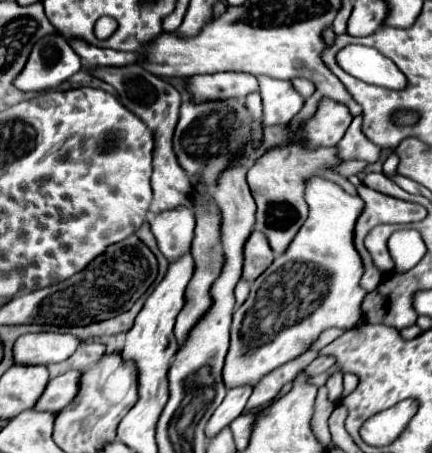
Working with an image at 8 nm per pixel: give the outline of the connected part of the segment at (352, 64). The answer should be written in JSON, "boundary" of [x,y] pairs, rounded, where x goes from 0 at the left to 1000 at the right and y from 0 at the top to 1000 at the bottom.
{"boundary":[[[810,97],[782,115],[778,132],[806,163],[824,168],[829,177],[850,185],[917,194],[917,199],[940,190],[940,168],[910,137],[866,106]]]}

